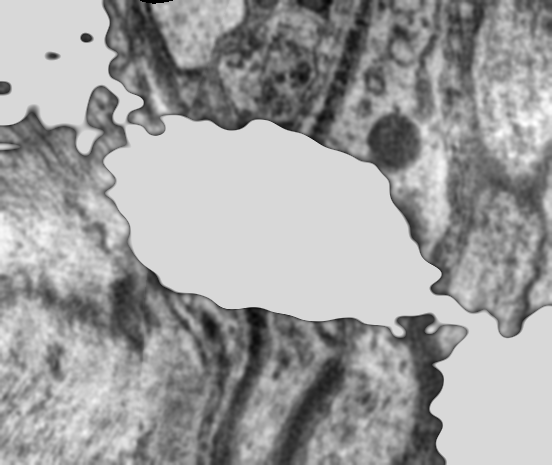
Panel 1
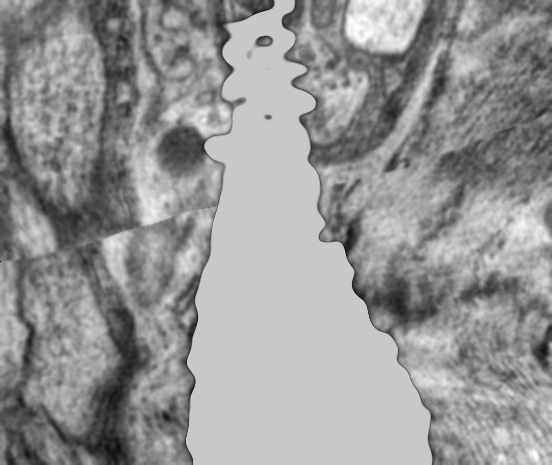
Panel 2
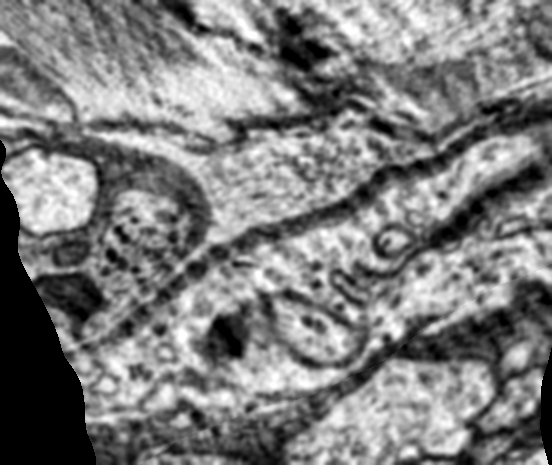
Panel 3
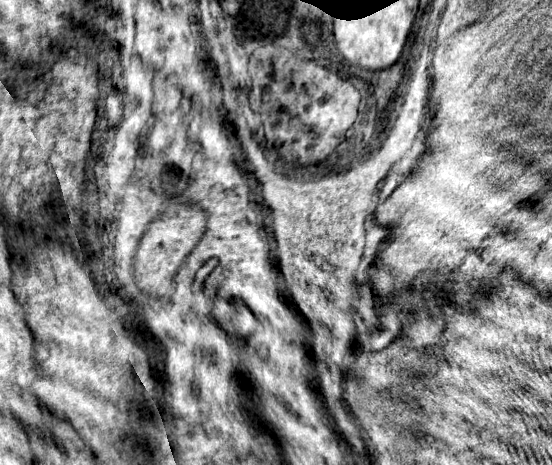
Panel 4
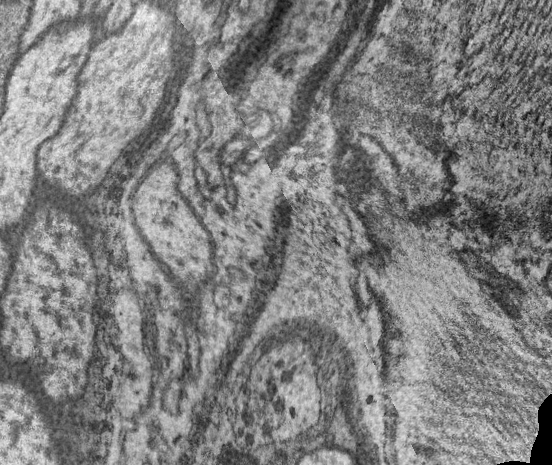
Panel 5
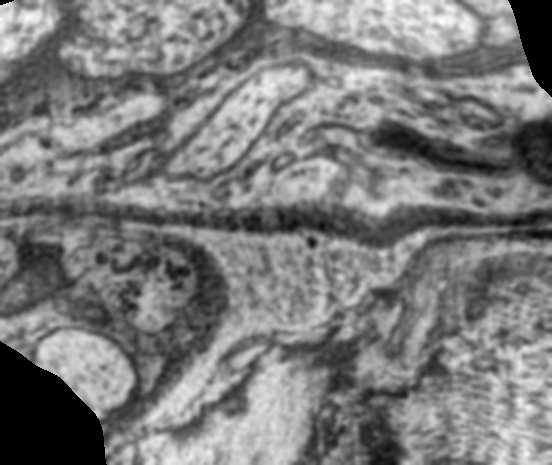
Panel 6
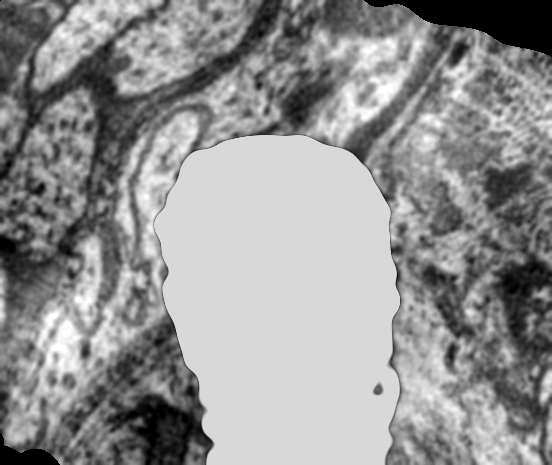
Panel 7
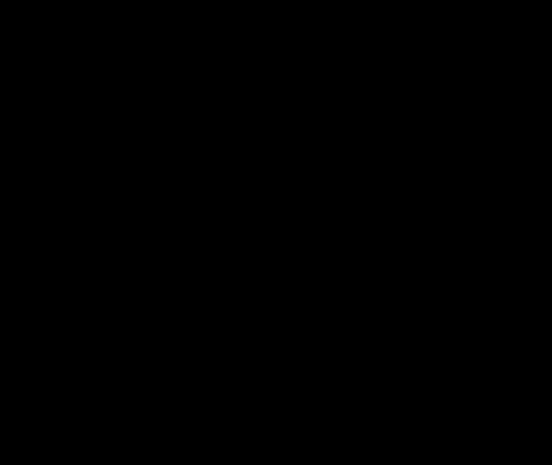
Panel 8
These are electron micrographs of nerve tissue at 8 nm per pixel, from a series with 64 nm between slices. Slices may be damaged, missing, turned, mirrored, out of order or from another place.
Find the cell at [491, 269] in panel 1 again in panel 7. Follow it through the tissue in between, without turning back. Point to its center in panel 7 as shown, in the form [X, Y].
[217, 6]

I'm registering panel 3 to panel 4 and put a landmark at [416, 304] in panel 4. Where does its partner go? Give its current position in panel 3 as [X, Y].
[308, 75]

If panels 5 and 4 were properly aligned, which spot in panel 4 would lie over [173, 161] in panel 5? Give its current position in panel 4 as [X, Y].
[171, 306]

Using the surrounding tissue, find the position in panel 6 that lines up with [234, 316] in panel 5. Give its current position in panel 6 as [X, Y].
[180, 206]

